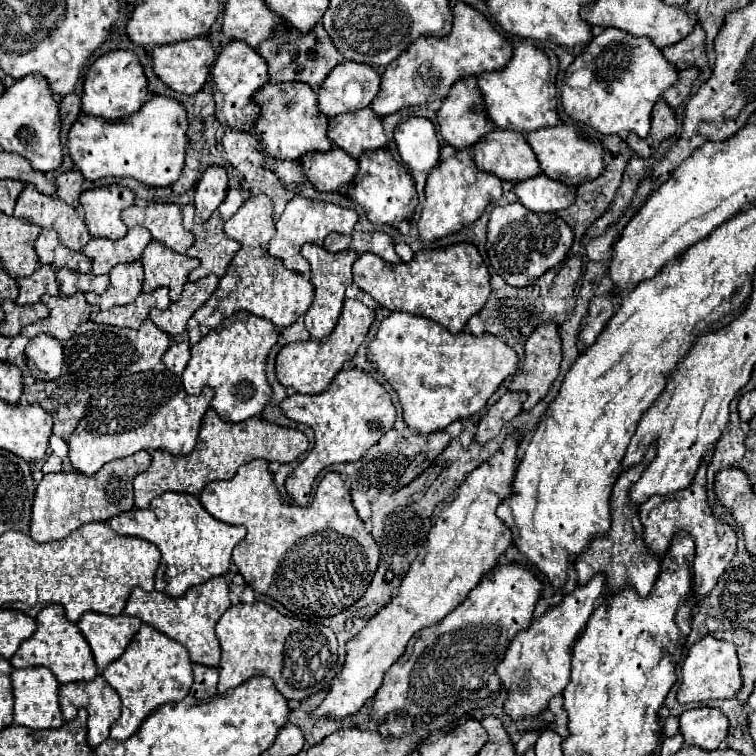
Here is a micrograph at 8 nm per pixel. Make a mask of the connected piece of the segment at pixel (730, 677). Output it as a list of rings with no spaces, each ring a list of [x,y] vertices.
[[[706,635],[698,643],[694,643],[688,651],[688,657],[682,665],[682,685],[678,689],[678,703],[692,701],[708,701],[708,699],[734,699],[738,689],[742,687],[738,657],[734,643],[718,641],[712,635]]]

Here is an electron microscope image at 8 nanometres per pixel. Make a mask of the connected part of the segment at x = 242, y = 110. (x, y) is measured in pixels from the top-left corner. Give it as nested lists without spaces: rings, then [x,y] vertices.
[[[230,41],[226,43],[218,59],[212,65],[212,93],[214,93],[214,103],[216,103],[216,119],[232,129],[238,131],[250,131],[254,127],[254,121],[258,117],[258,105],[252,101],[256,89],[260,89],[264,83],[268,83],[268,67],[258,55],[256,49],[246,47],[244,41]]]

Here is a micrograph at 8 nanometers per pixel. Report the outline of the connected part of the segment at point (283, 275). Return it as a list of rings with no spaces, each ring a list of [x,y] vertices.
[[[258,195],[258,197],[248,199],[238,209],[238,213],[224,223],[224,231],[230,239],[238,241],[242,247],[236,253],[234,261],[230,263],[228,273],[220,279],[214,295],[194,313],[194,319],[204,327],[214,329],[226,317],[230,317],[238,311],[248,311],[262,319],[268,319],[278,329],[292,325],[300,315],[304,315],[308,311],[308,307],[314,299],[314,289],[308,283],[308,279],[304,279],[302,275],[298,275],[294,271],[288,271],[286,267],[282,267],[282,263],[272,259],[268,253],[268,241],[274,235],[270,197]]]

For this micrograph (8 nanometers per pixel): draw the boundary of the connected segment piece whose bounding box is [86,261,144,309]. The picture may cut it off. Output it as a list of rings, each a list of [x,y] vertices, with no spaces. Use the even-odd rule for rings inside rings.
[[[122,263],[110,271],[110,287],[102,295],[86,293],[86,301],[94,301],[100,309],[110,309],[116,305],[128,305],[136,299],[142,289],[144,269],[142,263]]]

